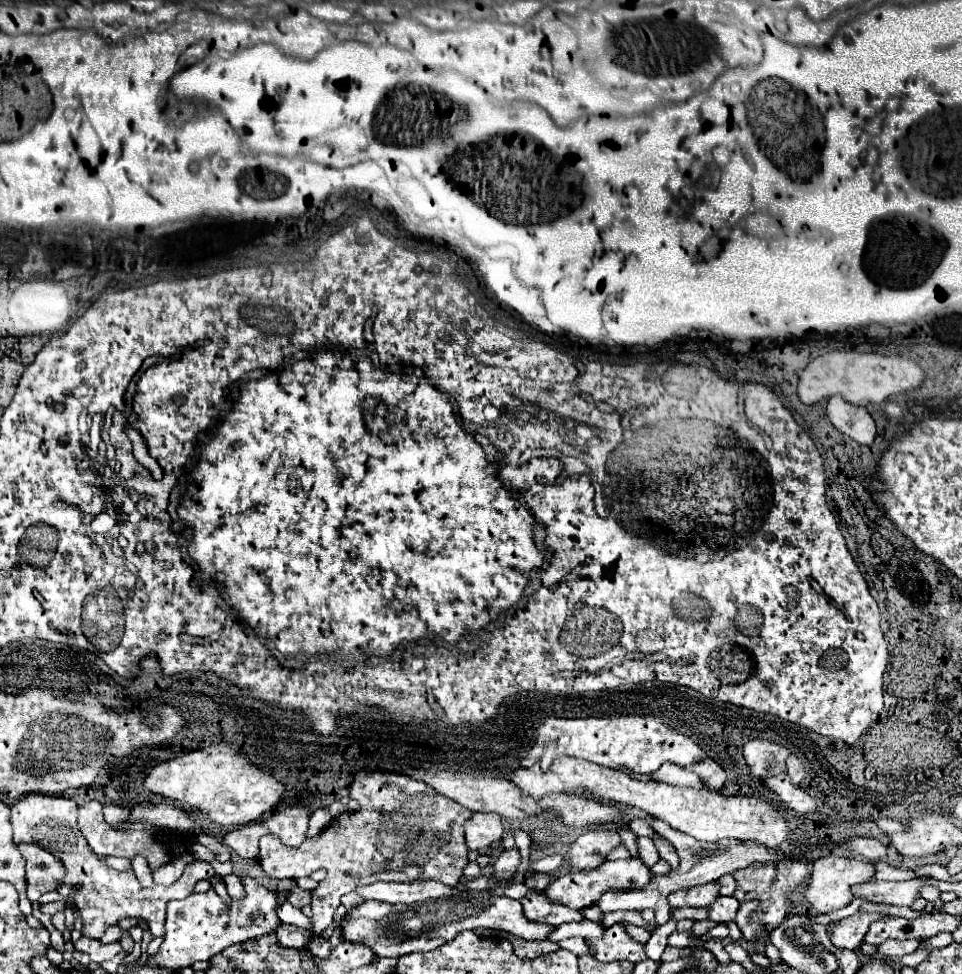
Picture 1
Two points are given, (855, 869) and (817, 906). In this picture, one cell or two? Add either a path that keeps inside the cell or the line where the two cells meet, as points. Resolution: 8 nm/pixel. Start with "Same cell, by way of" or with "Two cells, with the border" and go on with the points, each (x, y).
Same cell, by way of (841, 885)

